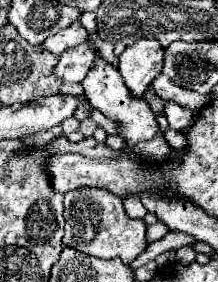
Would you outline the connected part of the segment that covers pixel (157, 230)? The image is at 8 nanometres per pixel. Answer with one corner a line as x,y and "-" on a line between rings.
158,221
156,225
148,225
148,233
146,233
146,239
148,239
148,243
154,243
154,241
158,241
158,239
162,239
166,233
168,233
170,229
162,223
162,221

